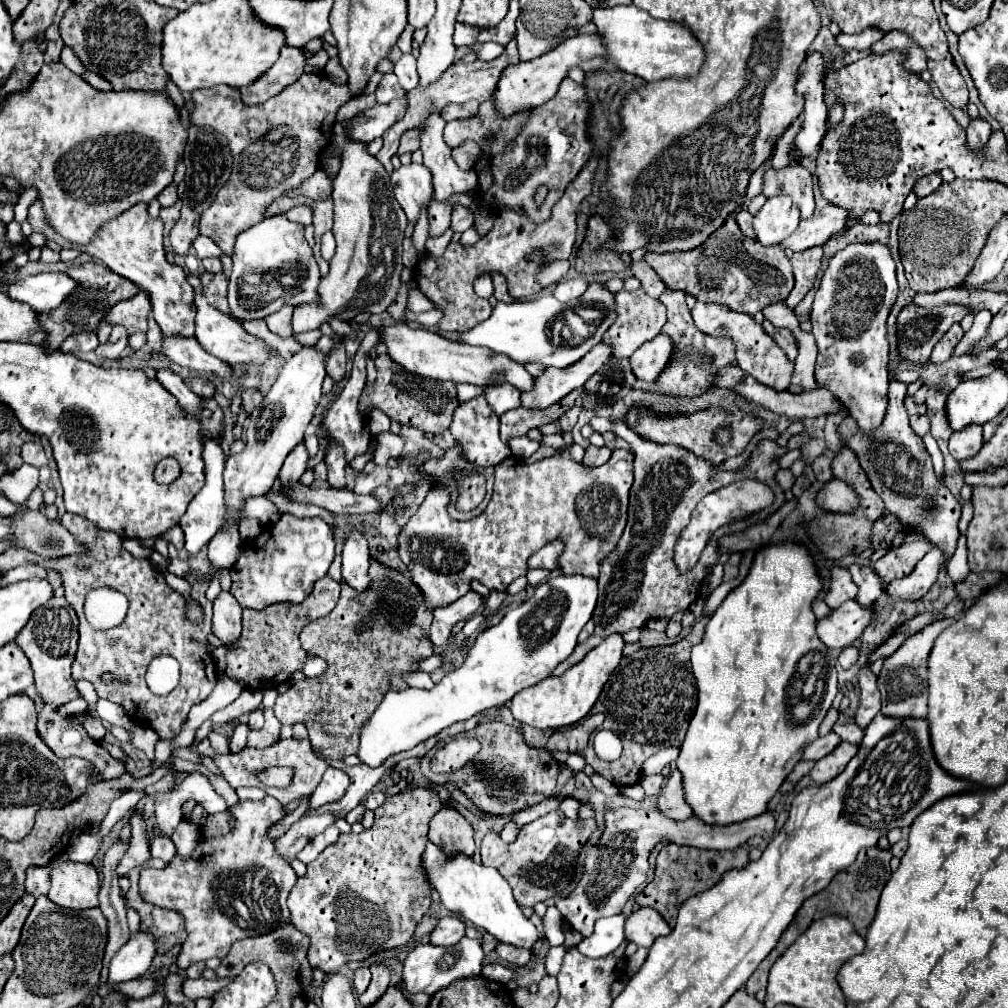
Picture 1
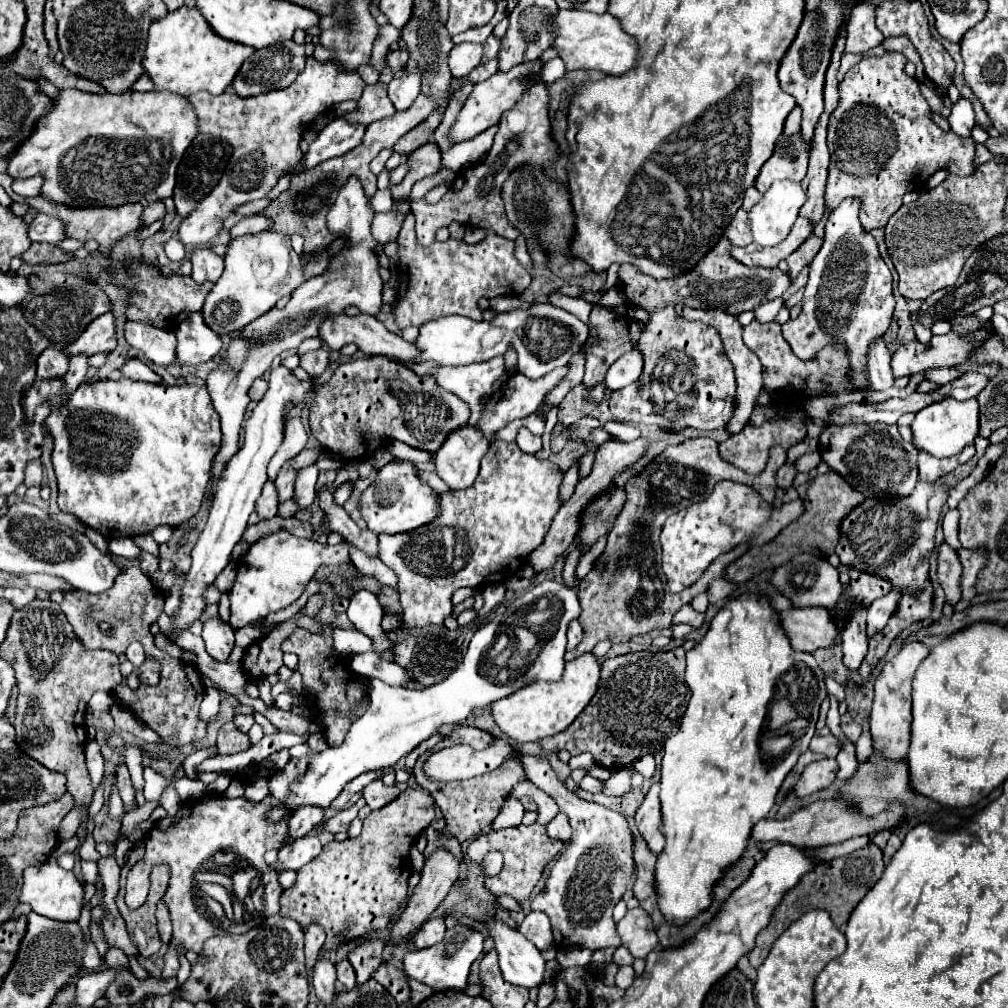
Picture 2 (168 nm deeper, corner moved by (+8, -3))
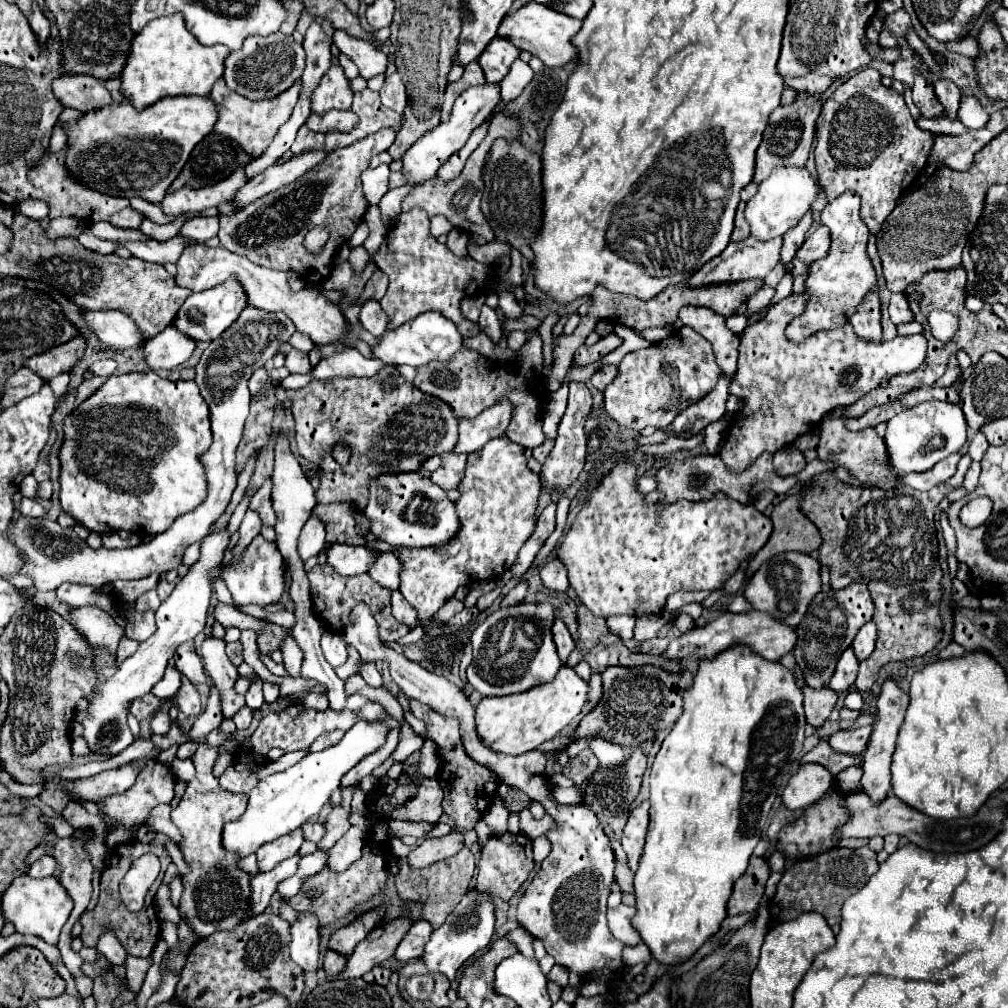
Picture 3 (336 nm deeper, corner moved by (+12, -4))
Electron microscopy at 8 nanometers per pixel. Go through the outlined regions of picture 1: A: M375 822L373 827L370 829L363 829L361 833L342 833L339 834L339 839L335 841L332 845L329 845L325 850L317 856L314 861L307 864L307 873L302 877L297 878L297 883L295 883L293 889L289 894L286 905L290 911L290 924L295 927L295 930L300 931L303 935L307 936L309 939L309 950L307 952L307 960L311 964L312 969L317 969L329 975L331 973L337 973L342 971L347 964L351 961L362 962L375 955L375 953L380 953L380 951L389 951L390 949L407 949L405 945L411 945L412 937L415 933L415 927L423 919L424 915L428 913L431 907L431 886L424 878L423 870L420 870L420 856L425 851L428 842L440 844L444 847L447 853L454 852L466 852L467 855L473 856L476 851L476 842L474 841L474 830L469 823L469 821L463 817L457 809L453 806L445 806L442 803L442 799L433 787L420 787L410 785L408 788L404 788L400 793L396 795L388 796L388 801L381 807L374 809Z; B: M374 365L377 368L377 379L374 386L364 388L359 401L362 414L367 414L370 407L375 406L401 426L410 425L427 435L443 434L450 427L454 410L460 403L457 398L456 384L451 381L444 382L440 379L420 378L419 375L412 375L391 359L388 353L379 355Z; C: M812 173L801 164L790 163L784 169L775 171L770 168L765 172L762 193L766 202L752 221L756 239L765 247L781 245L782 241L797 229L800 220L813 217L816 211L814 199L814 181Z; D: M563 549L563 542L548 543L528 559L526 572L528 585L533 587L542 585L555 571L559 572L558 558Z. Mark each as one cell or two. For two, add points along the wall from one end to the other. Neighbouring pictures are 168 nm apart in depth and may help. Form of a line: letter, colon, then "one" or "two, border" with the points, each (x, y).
A: two, border (444, 807), (428, 823), (427, 838), (430, 841)
B: one
C: two, border (766, 198), (777, 194), (786, 195), (798, 209), (800, 219)
D: two, border (527, 570), (530, 568), (547, 568), (553, 573)

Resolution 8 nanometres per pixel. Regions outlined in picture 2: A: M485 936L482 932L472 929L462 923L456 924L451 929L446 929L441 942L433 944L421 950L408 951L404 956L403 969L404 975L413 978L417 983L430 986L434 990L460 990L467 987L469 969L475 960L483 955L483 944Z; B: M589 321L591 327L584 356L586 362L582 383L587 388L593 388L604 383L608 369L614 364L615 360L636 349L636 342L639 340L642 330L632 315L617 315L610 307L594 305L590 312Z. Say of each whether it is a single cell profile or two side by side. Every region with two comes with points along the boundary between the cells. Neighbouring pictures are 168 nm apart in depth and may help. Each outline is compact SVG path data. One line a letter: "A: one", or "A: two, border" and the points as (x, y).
A: one
B: one

